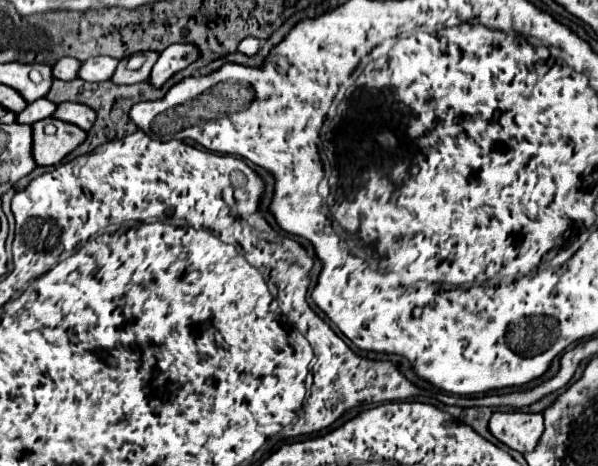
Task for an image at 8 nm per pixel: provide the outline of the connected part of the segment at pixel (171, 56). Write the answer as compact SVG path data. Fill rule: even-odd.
M170 45L166 47L156 65L152 67L150 71L150 77L148 77L148 83L152 87L162 87L174 73L182 71L184 67L188 67L190 63L194 63L198 59L198 49L196 47L190 47L190 45Z

